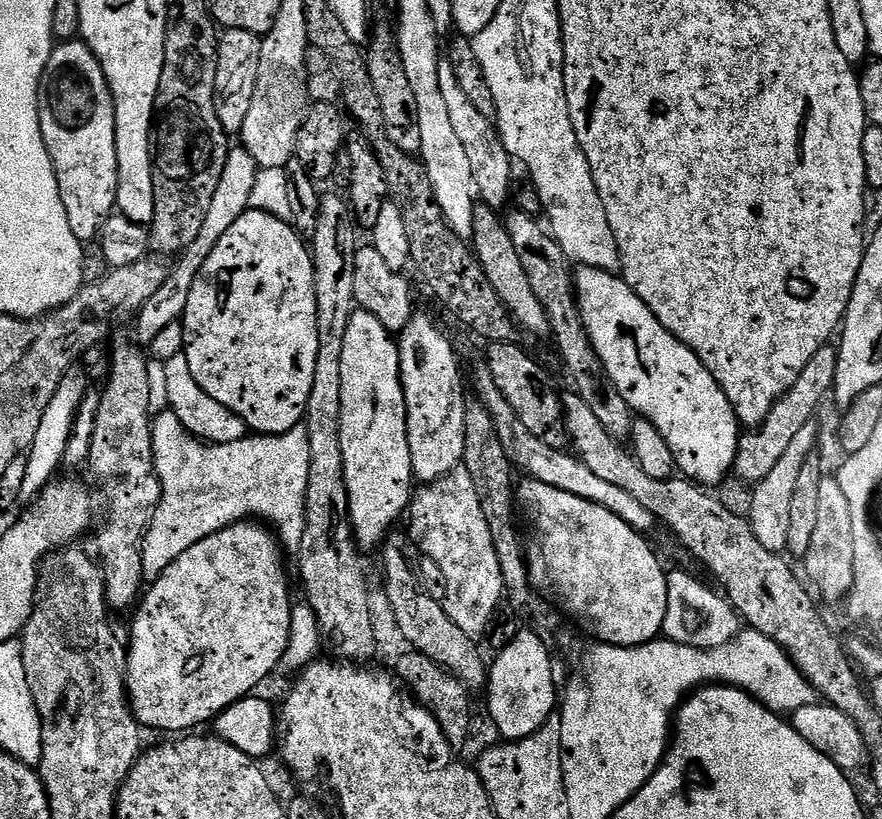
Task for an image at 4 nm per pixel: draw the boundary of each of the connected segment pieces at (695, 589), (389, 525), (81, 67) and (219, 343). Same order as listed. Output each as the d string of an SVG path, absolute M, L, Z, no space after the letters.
M668 572L668 598L663 635L669 640L695 648L726 646L741 631L742 617L723 595L711 592L688 572Z
M357 310L353 312L350 322L346 326L346 338L342 338L342 418L340 419L340 433L342 434L342 462L346 474L346 494L350 502L348 517L352 519L352 530L356 543L361 549L379 549L387 541L390 533L397 527L396 519L409 511L414 495L414 477L412 475L412 463L410 462L410 442L406 430L406 398L404 386L400 377L400 345L394 339L393 333L388 332L382 324L370 312Z
M83 39L57 43L52 56L46 62L40 79L40 125L46 150L58 178L58 190L62 194L62 206L66 206L66 218L70 218L70 230L81 242L95 241L109 216L116 208L118 186L118 150L116 149L116 111L112 91L106 82L106 74L98 58Z
M249 210L242 214L218 242L202 266L201 272L194 280L190 288L189 301L186 303L182 317L184 325L183 354L190 364L190 371L199 386L210 394L211 398L220 402L233 411L238 418L244 420L248 430L261 436L281 436L301 427L308 410L310 390L314 386L314 366L318 366L318 302L314 290L314 266L312 265L312 253L305 237L300 235L296 228L287 220L279 220L269 212L257 212Z

